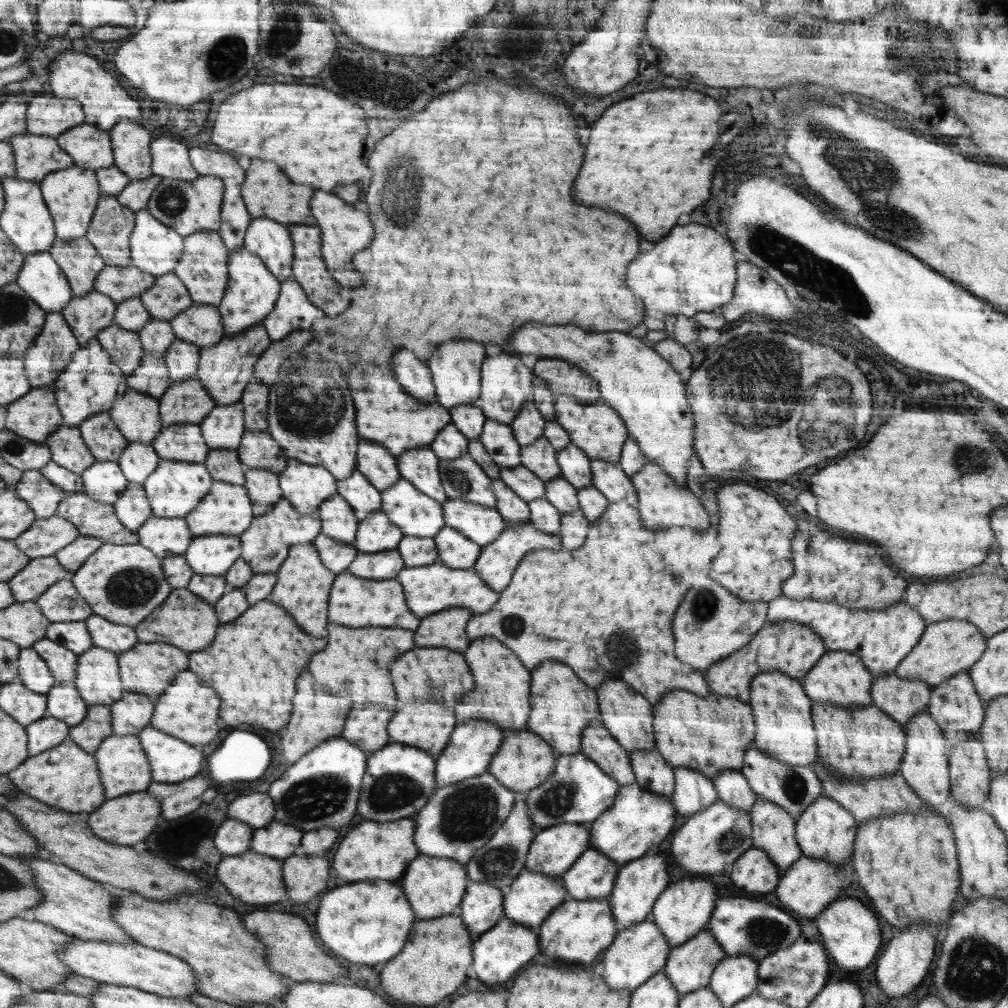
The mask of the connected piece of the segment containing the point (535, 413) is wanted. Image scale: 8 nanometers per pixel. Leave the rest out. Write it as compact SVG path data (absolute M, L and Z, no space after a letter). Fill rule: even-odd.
M528 401L509 425L514 431L515 438L520 446L524 446L531 445L538 437L543 436L547 420L543 417L543 413L535 405L535 402Z

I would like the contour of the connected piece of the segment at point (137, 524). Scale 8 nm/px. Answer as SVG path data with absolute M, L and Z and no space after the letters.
M128 483L113 506L119 521L133 531L137 531L152 516L150 503L141 484Z

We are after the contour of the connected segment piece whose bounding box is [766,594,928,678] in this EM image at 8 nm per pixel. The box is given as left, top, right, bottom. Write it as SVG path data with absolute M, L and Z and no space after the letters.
M784 594L767 602L766 623L778 621L792 621L810 627L823 638L828 651L856 653L874 678L894 673L900 661L916 646L928 625L920 613L904 600L883 609L868 610L851 609L840 603L823 600L793 599Z

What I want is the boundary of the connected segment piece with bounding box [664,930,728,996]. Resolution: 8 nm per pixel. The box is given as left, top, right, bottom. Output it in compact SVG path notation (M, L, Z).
M702 930L683 945L671 949L664 970L680 996L684 996L710 986L716 965L727 957L716 939Z

